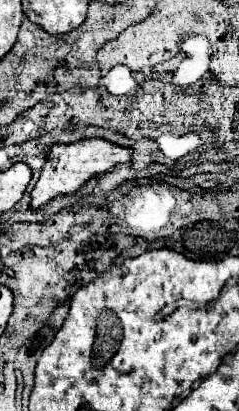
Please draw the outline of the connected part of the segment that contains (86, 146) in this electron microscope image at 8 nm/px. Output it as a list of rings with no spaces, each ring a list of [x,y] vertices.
[[[81,139],[81,141],[69,143],[69,145],[53,145],[47,155],[47,161],[41,169],[41,177],[31,191],[31,207],[37,209],[43,203],[47,203],[49,199],[53,199],[55,195],[75,193],[87,179],[107,173],[121,163],[129,163],[131,155],[133,155],[133,149],[115,145],[105,139]]]

